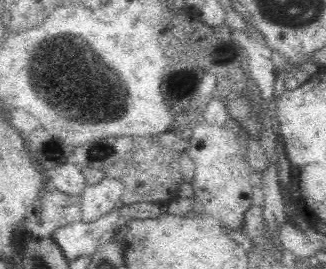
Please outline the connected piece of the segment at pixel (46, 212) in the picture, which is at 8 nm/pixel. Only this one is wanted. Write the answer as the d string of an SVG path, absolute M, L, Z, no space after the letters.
M47 186L37 205L44 231L81 221L80 195L70 195Z

